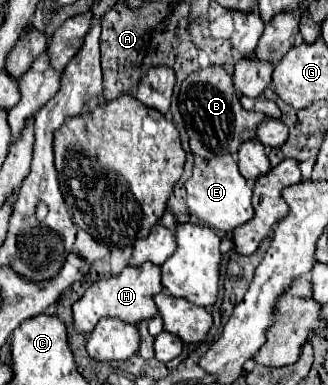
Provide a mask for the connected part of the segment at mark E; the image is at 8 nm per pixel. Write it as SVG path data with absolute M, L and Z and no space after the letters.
M221 155L215 159L195 159L193 165L193 175L189 181L185 181L185 191L187 191L187 205L189 209L207 225L231 233L235 227L241 223L247 223L249 217L253 217L253 205L251 205L251 195L253 189L249 187L247 179L237 169L237 161L233 155Z

